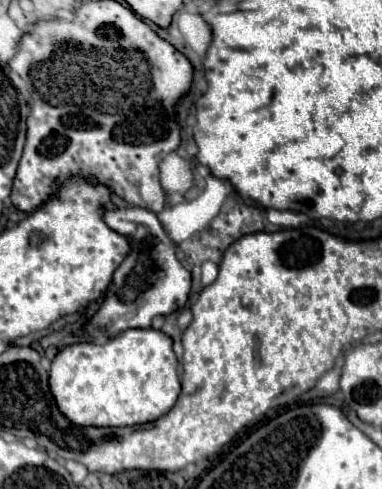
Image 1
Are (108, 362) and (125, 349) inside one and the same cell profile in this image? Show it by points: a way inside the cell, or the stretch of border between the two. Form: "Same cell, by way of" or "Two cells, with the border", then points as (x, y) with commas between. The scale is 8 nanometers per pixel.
Same cell, by way of (113, 344)

